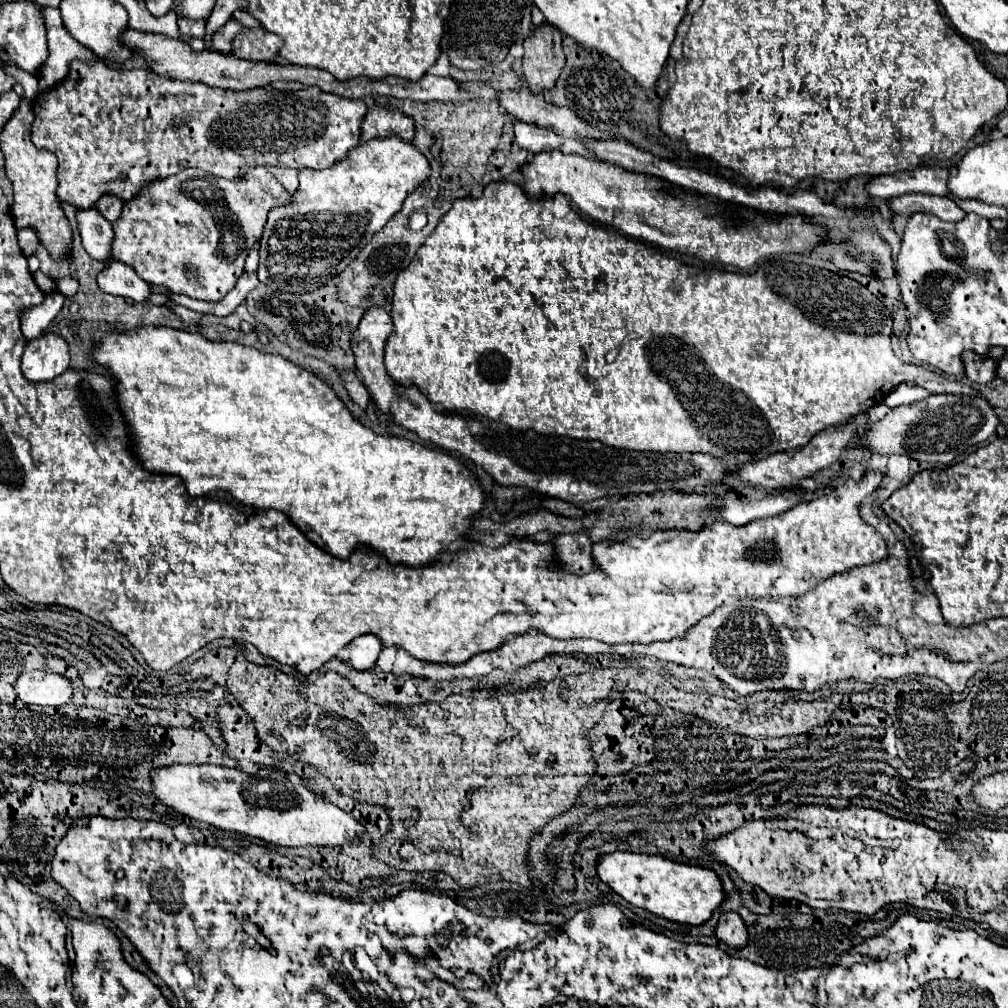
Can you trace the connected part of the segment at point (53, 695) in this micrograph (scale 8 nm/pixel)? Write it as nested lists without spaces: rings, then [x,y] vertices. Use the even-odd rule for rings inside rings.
[[[52,671],[22,673],[14,687],[26,705],[60,707],[72,701],[72,679]]]

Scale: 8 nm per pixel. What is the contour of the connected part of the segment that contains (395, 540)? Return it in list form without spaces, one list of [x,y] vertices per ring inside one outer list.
[[[142,327],[130,333],[108,335],[104,343],[96,347],[96,361],[108,367],[108,371],[118,379],[118,387],[116,387],[118,401],[130,423],[130,431],[132,431],[134,447],[136,447],[134,451],[136,451],[136,457],[140,457],[140,461],[144,463],[144,469],[150,469],[154,473],[178,475],[184,481],[192,497],[202,497],[202,495],[208,495],[210,491],[226,489],[234,499],[242,501],[244,505],[252,505],[256,509],[282,511],[312,543],[316,543],[320,549],[324,549],[326,553],[338,559],[348,559],[352,549],[358,543],[366,543],[366,545],[372,545],[372,549],[386,553],[390,563],[404,563],[408,567],[430,565],[440,559],[440,553],[448,551],[450,543],[470,533],[472,519],[484,505],[484,489],[478,477],[472,471],[468,471],[458,459],[436,449],[432,451],[404,437],[376,435],[372,429],[364,427],[350,413],[350,409],[338,399],[338,395],[322,379],[294,365],[282,355],[260,353],[254,347],[242,347],[238,343],[216,343],[216,341],[204,339],[198,333],[176,331],[170,327]]]

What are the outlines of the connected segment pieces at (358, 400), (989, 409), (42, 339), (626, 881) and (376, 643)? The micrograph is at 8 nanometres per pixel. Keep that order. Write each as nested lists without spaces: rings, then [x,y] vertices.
[[[336,369],[336,371],[344,377],[344,385],[346,385],[346,389],[348,389],[350,399],[352,399],[360,409],[366,409],[366,405],[368,405],[368,391],[366,391],[364,385],[360,385],[360,381],[356,379],[356,373],[344,373],[344,371],[340,371],[340,369]]]
[[[930,395],[920,403],[890,409],[890,413],[882,421],[874,423],[872,429],[864,433],[864,445],[876,453],[896,453],[908,455],[918,461],[950,465],[962,451],[978,445],[980,441],[986,441],[996,431],[998,423],[1000,419],[994,413],[994,407],[982,397]]]
[[[42,333],[28,341],[22,355],[22,373],[28,381],[48,381],[70,365],[68,343],[58,333]]]
[[[630,851],[606,853],[600,855],[598,875],[628,903],[676,923],[702,925],[704,921],[710,919],[712,911],[724,899],[722,883],[714,871],[694,865],[674,863],[662,855],[644,855]]]
[[[368,633],[364,637],[356,637],[350,645],[350,661],[348,663],[358,671],[366,671],[366,669],[374,667],[380,651],[382,651],[380,639],[372,637],[372,633]]]

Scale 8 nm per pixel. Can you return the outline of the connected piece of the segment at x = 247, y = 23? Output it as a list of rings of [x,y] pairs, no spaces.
[[[242,10],[234,11],[231,18],[236,19],[245,27],[250,27],[250,28],[261,27],[260,23],[258,23],[258,21],[254,19],[254,17],[252,17],[248,12]]]

